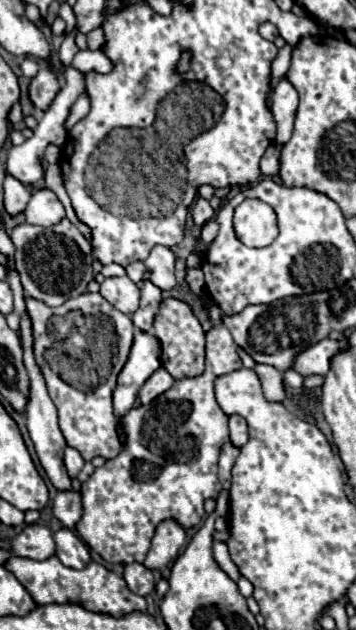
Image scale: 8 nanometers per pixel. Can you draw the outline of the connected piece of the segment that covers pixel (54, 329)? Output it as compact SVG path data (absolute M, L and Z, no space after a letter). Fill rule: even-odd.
M81 294L77 298L69 298L69 302L51 308L43 302L27 298L27 312L33 320L33 336L35 336L35 360L43 372L47 382L47 390L51 400L59 410L59 428L69 446L81 452L83 460L93 460L95 456L103 456L105 460L115 458L121 450L121 442L117 436L117 420L111 406L111 396L117 386L117 376L123 370L131 344L135 326L131 318L119 310L115 310L101 294ZM71 310L81 310L83 314L91 314L95 310L113 318L115 326L115 342L107 338L103 328L83 326L49 326L51 316L65 316Z

